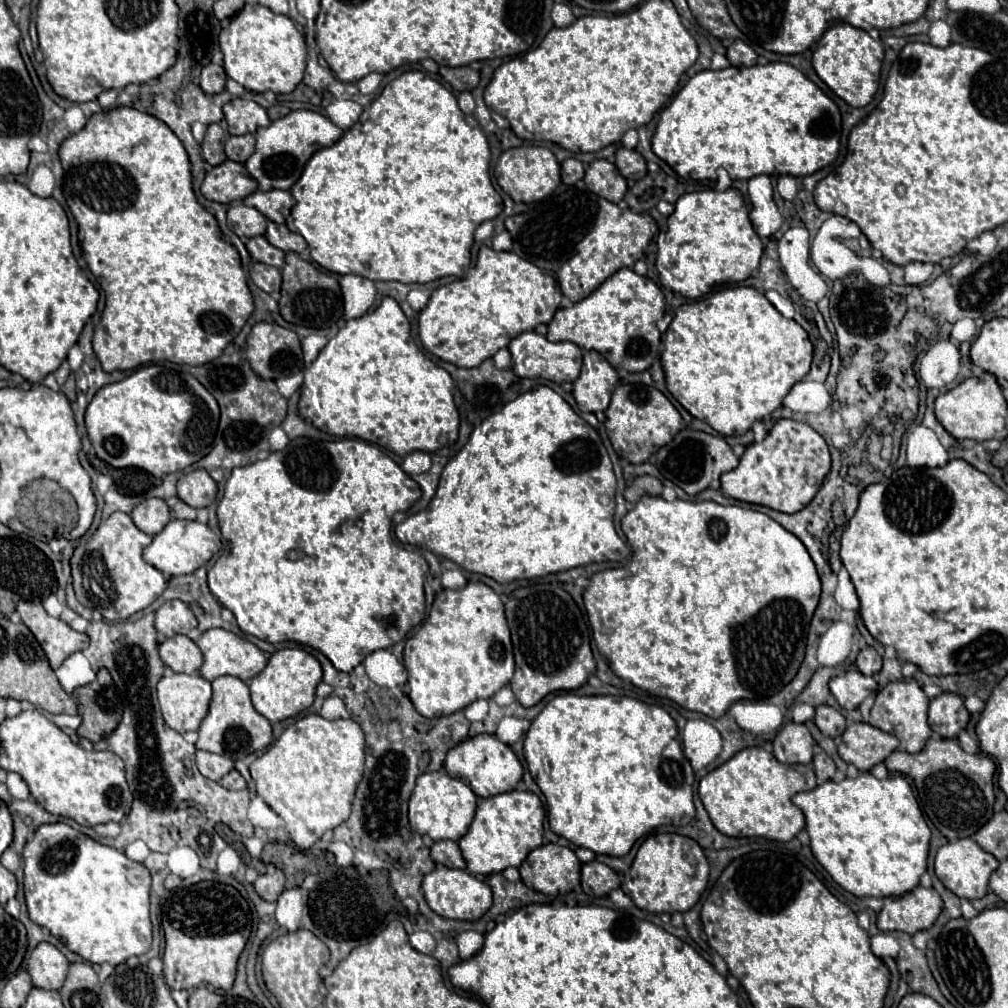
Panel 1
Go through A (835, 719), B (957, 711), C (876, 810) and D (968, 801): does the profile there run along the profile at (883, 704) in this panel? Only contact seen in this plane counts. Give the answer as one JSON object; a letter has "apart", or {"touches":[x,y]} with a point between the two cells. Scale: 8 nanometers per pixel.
{"A":"apart","B":{"touches":[927,718]},"C":"apart","D":{"touches":[920,750]}}

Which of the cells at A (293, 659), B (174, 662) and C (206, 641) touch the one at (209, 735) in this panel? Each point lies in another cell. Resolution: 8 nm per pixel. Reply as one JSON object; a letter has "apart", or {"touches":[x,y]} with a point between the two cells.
{"A":{"touches":[255,708]},"B":"apart","C":{"touches":[232,675]}}

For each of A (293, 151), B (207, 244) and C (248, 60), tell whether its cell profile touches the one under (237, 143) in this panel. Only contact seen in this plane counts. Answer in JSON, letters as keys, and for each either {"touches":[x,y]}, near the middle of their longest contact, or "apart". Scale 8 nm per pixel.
{"A":{"touches":[254,149]},"B":"apart","C":"apart"}

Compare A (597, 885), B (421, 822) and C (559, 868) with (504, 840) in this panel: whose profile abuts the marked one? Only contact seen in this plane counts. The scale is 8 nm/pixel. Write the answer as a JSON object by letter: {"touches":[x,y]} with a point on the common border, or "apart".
{"A":"apart","B":{"touches":[471,821]},"C":{"touches":[529,853]}}

